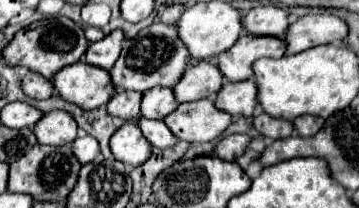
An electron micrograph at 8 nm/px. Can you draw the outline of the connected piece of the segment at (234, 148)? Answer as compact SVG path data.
M232 134L226 136L218 146L216 146L216 156L222 160L236 160L238 156L244 154L246 146L250 144L250 136L248 134Z

